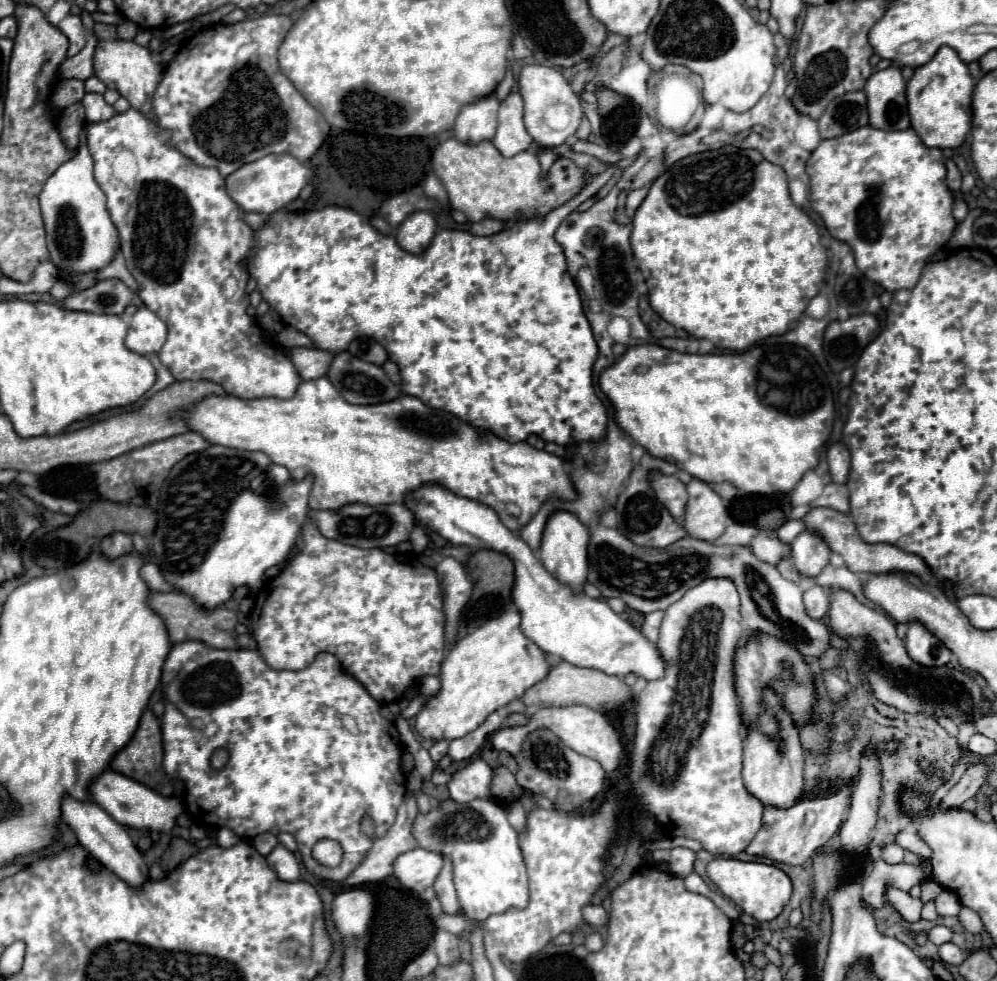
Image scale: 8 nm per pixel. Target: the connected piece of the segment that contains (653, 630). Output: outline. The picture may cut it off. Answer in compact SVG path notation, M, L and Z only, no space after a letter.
M651 612L645 616L645 622L641 626L641 632L647 640L655 642L657 640L657 632L659 632L659 626L661 626L661 620L663 620L663 612Z

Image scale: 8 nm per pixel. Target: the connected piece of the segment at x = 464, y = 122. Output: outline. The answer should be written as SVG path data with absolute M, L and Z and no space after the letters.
M491 94L473 104L467 104L455 122L455 138L465 144L479 144L491 140L497 130L497 110L499 102Z

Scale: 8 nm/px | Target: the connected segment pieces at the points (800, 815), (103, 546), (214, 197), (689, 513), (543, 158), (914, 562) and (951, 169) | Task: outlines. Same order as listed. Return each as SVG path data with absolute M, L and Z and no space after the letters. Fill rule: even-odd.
M849 782L837 796L831 796L827 800L801 800L789 812L777 812L775 808L765 808L765 824L753 838L753 842L747 846L747 854L753 856L765 856L773 862L783 864L805 864L815 850L823 848L841 828L841 822L849 810L849 794L851 794L853 782Z
M113 532L99 542L99 550L101 550L101 554L105 554L109 558L117 558L121 554L129 554L133 550L133 542L131 542L129 534Z
M129 108L127 112L115 114L111 120L105 122L89 122L85 124L85 132L87 132L87 148L93 156L95 162L95 182L101 186L101 190L107 196L107 210L111 214L111 220L115 222L119 236L121 236L121 252L125 256L127 268L133 274L133 278L139 284L139 298L143 300L143 304L155 312L169 328L167 340L159 352L159 360L163 362L163 366L177 378L177 380L213 380L215 384L219 384L227 394L233 396L241 396L241 398L257 398L257 396L281 396L281 398L289 398L293 396L293 388L297 388L297 384L301 382L293 362L285 356L285 352L279 352L277 346L265 346L267 338L261 332L261 328L257 324L251 322L251 316L247 314L247 306L249 306L249 298L245 294L245 286L249 280L247 268L243 266L243 258L249 256L249 252L253 252L253 230L243 222L241 218L241 210L239 206L229 198L229 194L225 192L225 180L223 176L215 170L215 168L203 168L197 166L193 160L185 158L181 152L177 152L173 146L169 146L169 132L159 130L151 120L147 120L139 110Z
M691 480L687 484L687 494L689 500L685 504L681 526L691 538L715 542L725 530L725 502L701 480Z
M552 151L541 152L538 155L538 159L542 168L542 172L541 172L542 178L545 178L547 176L547 172L549 171L549 168L552 166L553 162L557 158L558 158L558 155Z
M811 508L801 520L803 520L807 530L813 530L815 534L819 534L827 542L831 552L841 554L845 558L847 568L855 574L901 570L901 572L913 572L925 582L933 582L933 572L929 570L929 566L919 556L901 552L899 548L893 548L891 544L867 544L867 542L863 542L861 536L857 534L855 522L849 514L843 514L843 512L837 512L837 510L831 510L831 508Z
M947 160L947 184L951 190L959 190L961 188L961 172L957 170L953 160Z

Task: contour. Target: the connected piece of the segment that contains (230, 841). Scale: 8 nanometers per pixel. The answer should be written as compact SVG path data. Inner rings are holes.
M221 828L221 830L217 832L217 844L223 846L223 848L233 846L233 844L237 844L239 840L241 840L241 838L239 838L233 830L229 830L229 828Z

